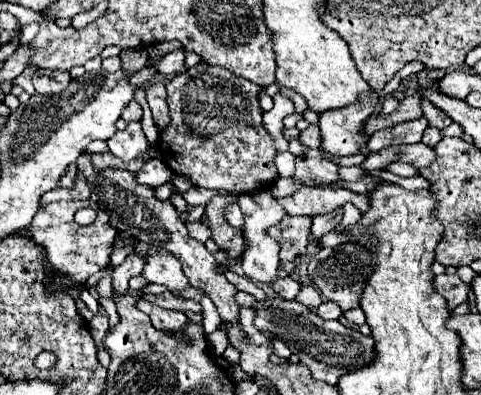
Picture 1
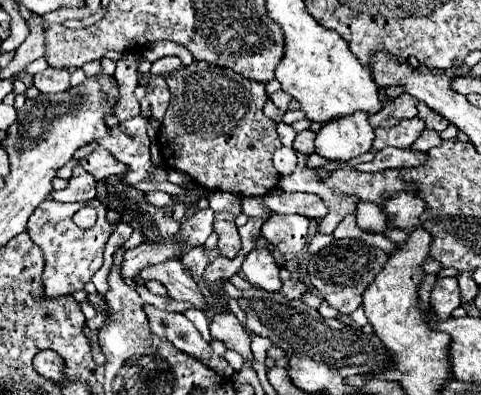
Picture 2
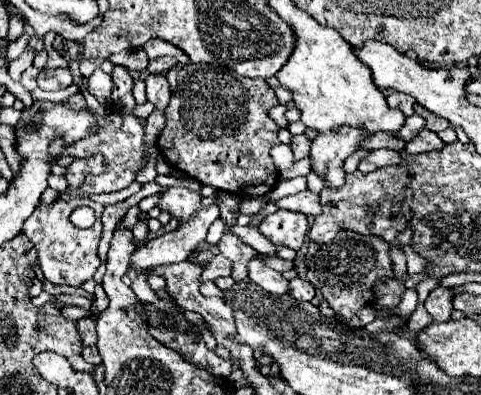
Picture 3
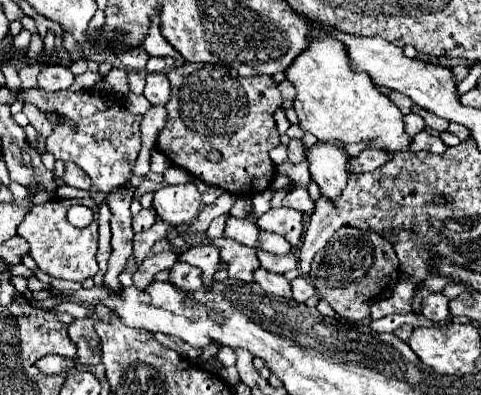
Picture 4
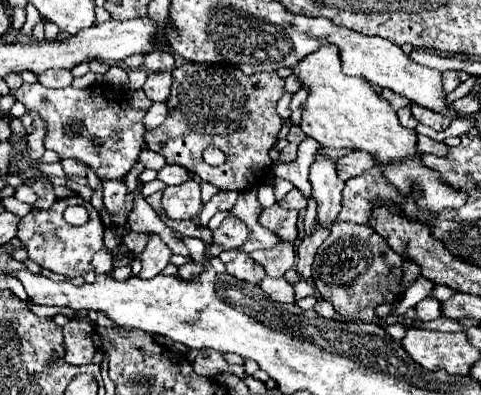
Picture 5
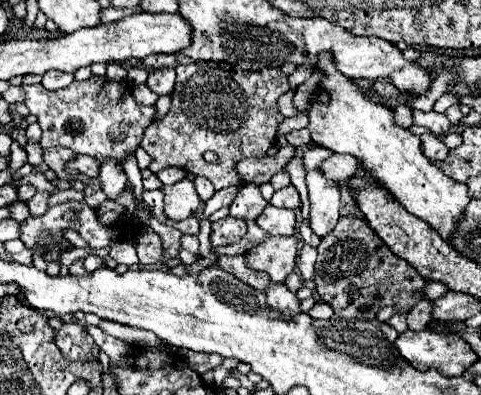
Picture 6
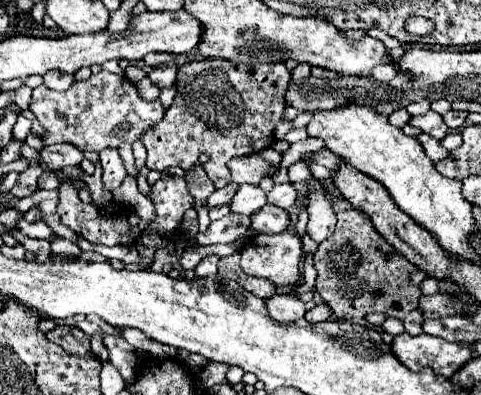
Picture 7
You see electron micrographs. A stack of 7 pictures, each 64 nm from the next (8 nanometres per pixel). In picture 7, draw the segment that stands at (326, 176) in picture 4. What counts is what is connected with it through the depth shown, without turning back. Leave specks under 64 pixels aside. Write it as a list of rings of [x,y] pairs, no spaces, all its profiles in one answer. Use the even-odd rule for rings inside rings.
[[[312,178],[312,180],[306,180],[306,186],[310,192],[310,204],[308,204],[310,220],[306,224],[306,234],[316,244],[320,244],[332,236],[336,226],[336,214],[332,210],[332,200],[324,194],[322,182]]]

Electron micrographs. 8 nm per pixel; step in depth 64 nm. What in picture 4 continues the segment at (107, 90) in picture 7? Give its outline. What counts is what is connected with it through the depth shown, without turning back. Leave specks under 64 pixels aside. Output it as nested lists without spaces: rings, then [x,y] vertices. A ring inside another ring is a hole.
[[[34,86],[34,88],[22,88],[22,96],[24,104],[34,104],[42,112],[62,116],[62,123],[58,124],[52,136],[46,139],[46,151],[56,160],[63,160],[63,154],[68,154],[66,158],[80,164],[92,178],[94,186],[104,192],[110,192],[110,188],[120,188],[128,182],[142,146],[140,140],[142,116],[130,114],[126,108],[122,108],[122,102],[116,100],[114,96],[90,90],[46,92],[40,86]]]

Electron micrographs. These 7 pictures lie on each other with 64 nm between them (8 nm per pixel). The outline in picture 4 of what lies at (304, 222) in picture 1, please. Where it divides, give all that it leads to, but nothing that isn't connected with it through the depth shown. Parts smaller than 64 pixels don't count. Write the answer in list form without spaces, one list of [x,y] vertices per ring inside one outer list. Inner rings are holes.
[[[270,208],[266,214],[262,214],[258,218],[258,228],[260,230],[268,230],[274,234],[284,236],[292,246],[300,244],[300,236],[302,236],[302,214],[296,210],[288,210],[288,208]]]

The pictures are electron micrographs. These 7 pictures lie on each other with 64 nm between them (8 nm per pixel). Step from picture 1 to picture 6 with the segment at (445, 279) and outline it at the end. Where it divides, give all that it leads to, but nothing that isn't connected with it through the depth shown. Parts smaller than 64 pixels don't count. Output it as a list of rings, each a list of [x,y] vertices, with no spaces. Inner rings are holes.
[[[422,298],[420,304],[416,304],[416,308],[412,308],[412,312],[408,312],[408,328],[412,332],[420,332],[426,328],[426,324],[432,320],[428,316],[428,310],[430,310],[430,300],[428,298]]]

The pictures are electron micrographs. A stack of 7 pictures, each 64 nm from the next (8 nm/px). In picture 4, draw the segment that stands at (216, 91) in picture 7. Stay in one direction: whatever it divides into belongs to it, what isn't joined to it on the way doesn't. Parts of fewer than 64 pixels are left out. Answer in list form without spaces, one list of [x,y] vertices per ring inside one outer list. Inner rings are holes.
[[[184,62],[180,66],[174,66],[168,72],[168,78],[172,82],[172,96],[166,104],[168,122],[156,136],[156,144],[154,144],[156,150],[160,150],[172,164],[188,170],[196,180],[202,180],[208,186],[216,186],[238,196],[254,196],[270,188],[270,182],[276,172],[268,152],[272,146],[280,144],[274,112],[280,108],[284,100],[272,76],[262,74],[252,78],[240,78],[234,68],[222,64]],[[212,148],[222,152],[222,162],[212,164],[206,160],[206,152],[210,152]]]

